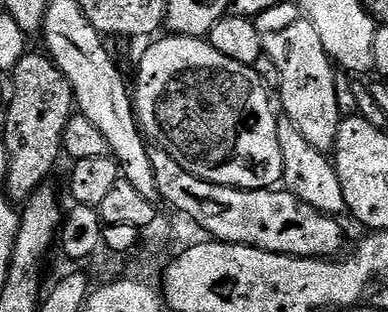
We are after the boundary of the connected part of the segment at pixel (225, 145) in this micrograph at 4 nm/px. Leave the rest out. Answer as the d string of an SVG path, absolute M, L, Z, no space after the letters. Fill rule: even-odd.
M172 34L166 37L166 40L154 39L150 43L154 44L142 54L141 65L137 68L137 84L135 80L132 89L133 110L146 141L171 154L183 170L207 182L245 190L276 189L282 183L283 174L283 154L279 154L277 133L278 113L274 101L273 104L269 101L269 92L257 73L258 69L223 58L219 50L209 45L208 39Z

